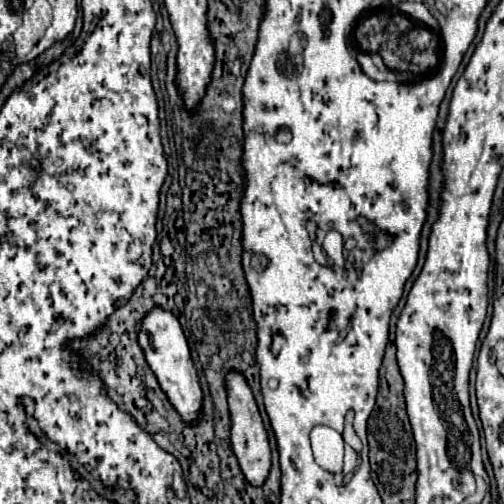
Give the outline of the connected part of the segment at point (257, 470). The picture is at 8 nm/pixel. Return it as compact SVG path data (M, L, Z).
M230 369L226 373L226 393L228 393L228 407L230 407L232 451L238 457L238 463L240 463L244 475L248 477L248 481L252 481L252 485L262 485L268 477L268 471L270 471L270 445L268 445L268 435L264 429L262 417L258 413L252 389L240 371Z

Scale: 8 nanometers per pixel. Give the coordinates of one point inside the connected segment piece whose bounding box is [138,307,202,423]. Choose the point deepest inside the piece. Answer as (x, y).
(161, 337)

